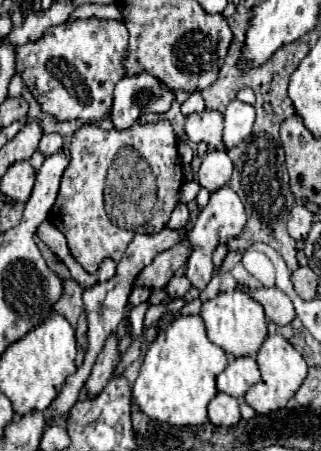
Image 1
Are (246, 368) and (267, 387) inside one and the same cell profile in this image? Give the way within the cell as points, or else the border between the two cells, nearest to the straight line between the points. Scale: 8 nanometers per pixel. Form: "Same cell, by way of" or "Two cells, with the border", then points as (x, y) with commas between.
Two cells, with the border (243, 398), (244, 394), (246, 394), (246, 392), (254, 384), (256, 384), (256, 382), (259, 382), (261, 378), (261, 374), (254, 356)

